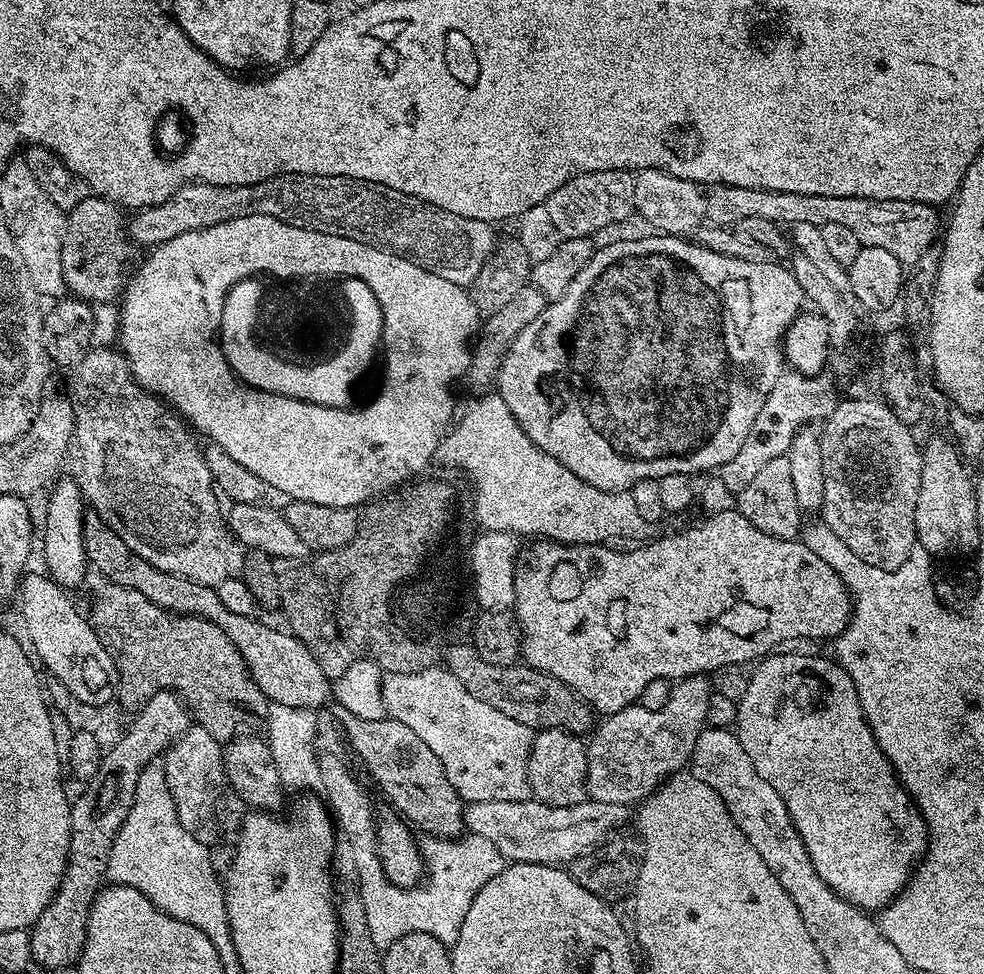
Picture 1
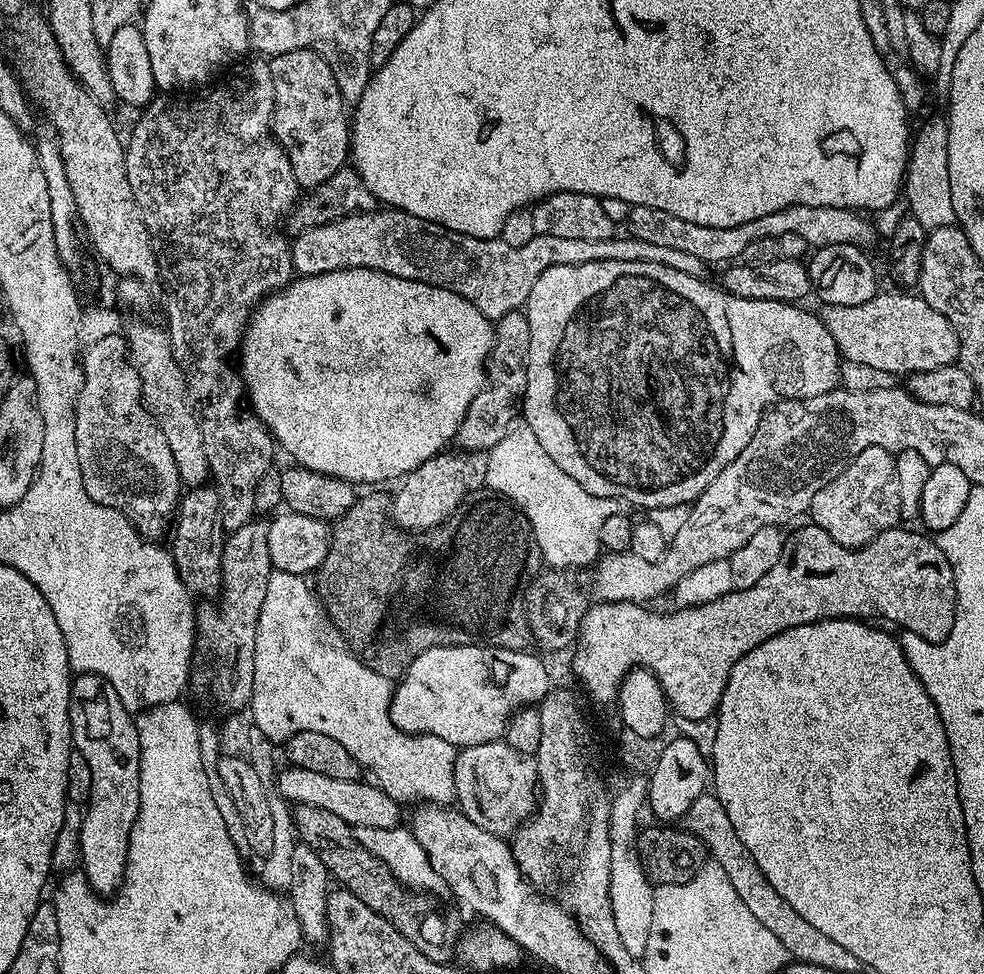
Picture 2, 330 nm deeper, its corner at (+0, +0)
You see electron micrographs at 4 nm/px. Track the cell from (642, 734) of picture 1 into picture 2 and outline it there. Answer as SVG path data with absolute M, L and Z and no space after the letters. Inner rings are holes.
M503 739L459 749L454 766L454 790L458 811L470 818L470 822L482 826L482 830L490 830L490 834L495 836L511 838L520 829L520 825L532 815L538 803L536 761L533 757L524 756L518 750L514 750L504 743Z

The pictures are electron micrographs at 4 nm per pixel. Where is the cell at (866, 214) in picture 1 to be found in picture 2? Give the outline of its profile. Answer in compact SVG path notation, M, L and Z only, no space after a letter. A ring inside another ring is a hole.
M632 205L627 231L642 242L654 242L654 246L666 246L674 250L683 250L686 254L694 254L694 258L702 258L709 266L727 265L735 261L755 240L775 238L787 233L798 233L813 248L825 248L831 244L857 244L859 248L871 249L876 240L876 228L859 211L834 206L790 206L786 210L778 210L774 214L766 214L766 218L758 218L754 222L746 222L742 226L715 228L714 226L698 226L694 222L686 222L686 218L677 218L674 214L666 214L666 210L654 210L654 206Z

